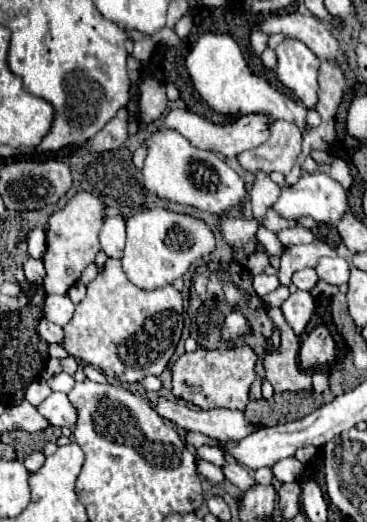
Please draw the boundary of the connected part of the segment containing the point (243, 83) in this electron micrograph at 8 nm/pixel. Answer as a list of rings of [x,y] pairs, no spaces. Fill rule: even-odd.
[[[219,33],[201,35],[197,39],[193,51],[187,55],[185,65],[193,79],[195,89],[217,113],[247,115],[247,113],[265,111],[265,113],[273,115],[273,119],[283,119],[283,121],[295,123],[301,129],[301,133],[309,131],[307,123],[305,123],[307,109],[301,103],[289,99],[287,95],[275,91],[265,79],[253,75],[243,59],[239,45],[229,35],[219,35]]]

